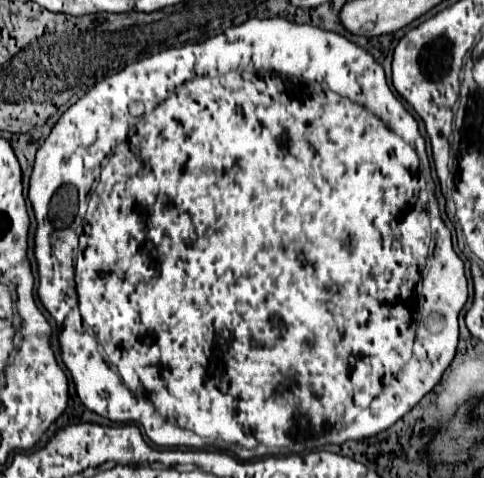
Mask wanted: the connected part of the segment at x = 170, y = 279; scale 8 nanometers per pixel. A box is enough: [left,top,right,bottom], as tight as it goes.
[28,17,468,459]

